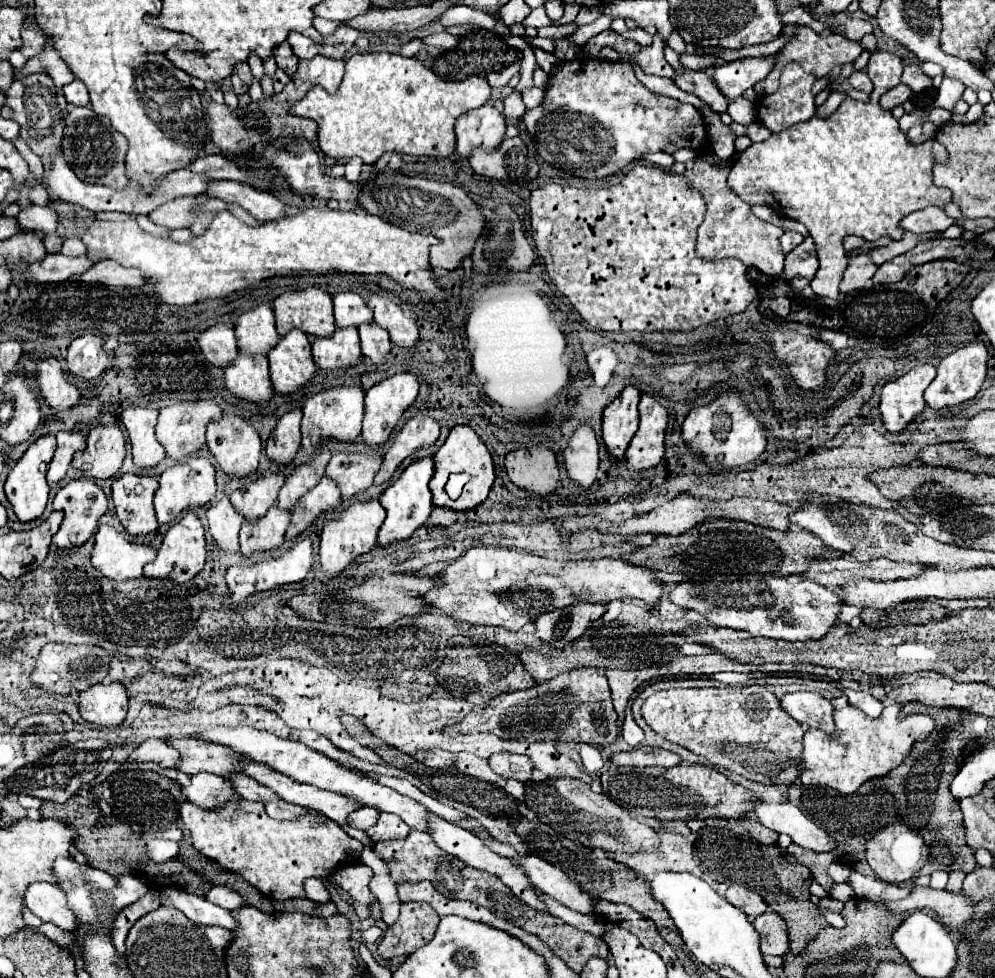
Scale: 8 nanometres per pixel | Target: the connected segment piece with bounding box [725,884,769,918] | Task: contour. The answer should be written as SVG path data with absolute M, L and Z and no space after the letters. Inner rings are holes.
M739 884L729 886L725 898L727 898L733 906L741 908L749 918L757 918L757 916L761 916L763 912L767 912L767 908L769 908L757 892L749 890L749 888L743 888L743 886L739 886Z

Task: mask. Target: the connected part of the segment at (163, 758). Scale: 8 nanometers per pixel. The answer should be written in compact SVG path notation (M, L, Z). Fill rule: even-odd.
M149 738L143 744L139 744L131 756L127 756L127 762L153 762L161 768L177 768L179 766L179 752L169 746L165 740Z

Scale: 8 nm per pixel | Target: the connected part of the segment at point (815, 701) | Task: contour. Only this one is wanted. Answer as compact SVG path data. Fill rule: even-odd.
M789 692L781 698L781 706L799 724L819 728L827 734L835 732L833 706L827 698L823 698L817 692Z

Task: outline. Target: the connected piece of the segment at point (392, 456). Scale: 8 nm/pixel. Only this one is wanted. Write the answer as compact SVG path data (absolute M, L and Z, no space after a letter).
M419 412L415 414L405 426L403 430L397 434L393 446L389 448L389 452L383 458L381 470L375 476L375 484L385 484L391 480L391 476L395 474L395 470L399 468L399 464L409 458L413 452L417 452L419 448L427 448L433 446L439 438L439 424L427 416L427 412Z

